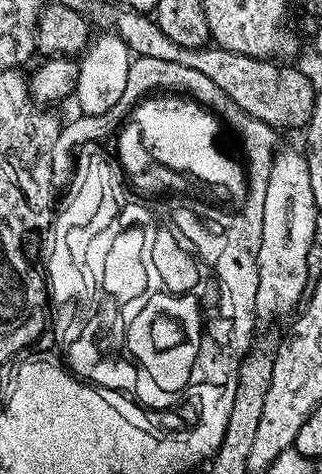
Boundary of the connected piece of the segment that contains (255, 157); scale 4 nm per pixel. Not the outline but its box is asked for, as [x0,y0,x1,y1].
[121,56,277,235]

